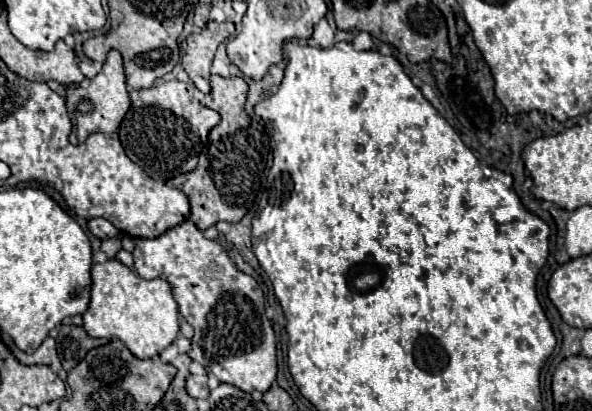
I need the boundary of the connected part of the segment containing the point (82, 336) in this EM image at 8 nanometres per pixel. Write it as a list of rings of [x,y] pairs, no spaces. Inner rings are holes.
[[[61,325],[57,335],[57,353],[65,371],[71,371],[93,347],[105,345],[107,339],[93,339],[77,325]]]

